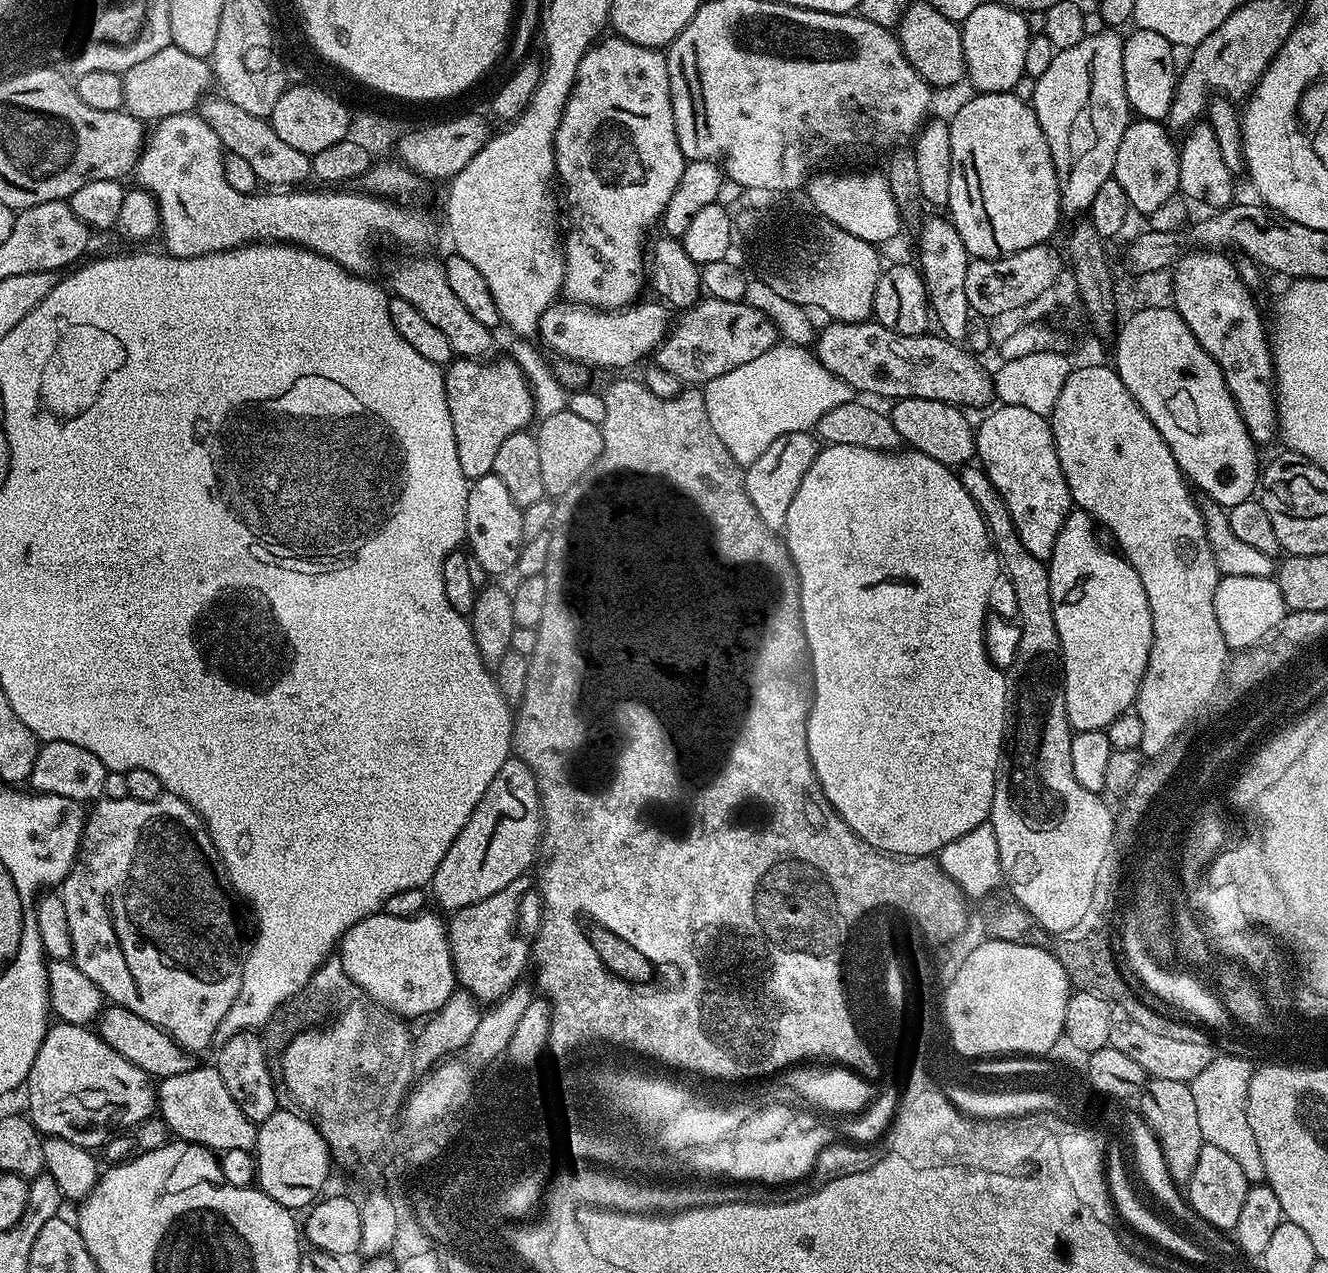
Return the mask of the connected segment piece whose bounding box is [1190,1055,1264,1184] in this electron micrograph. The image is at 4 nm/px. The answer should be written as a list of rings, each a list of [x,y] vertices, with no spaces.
[[[1217,1055],[1202,1073],[1190,1081],[1191,1093],[1197,1105],[1198,1123],[1204,1143],[1217,1146],[1238,1162],[1250,1184],[1264,1180],[1261,1150],[1255,1141],[1254,1132],[1246,1117],[1246,1098],[1249,1096],[1249,1078],[1254,1071],[1251,1059],[1236,1056],[1229,1059]]]

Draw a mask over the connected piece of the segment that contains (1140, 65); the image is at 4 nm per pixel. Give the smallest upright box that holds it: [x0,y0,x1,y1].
[1122,28,1178,121]

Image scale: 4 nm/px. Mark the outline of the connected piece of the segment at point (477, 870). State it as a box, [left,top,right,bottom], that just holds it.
[430,758,544,910]

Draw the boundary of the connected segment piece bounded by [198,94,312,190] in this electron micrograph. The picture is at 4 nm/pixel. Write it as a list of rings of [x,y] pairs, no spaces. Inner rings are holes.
[[[205,95],[198,105],[198,114],[218,134],[221,144],[228,152],[238,154],[254,170],[261,185],[271,186],[276,190],[288,190],[300,186],[304,179],[312,176],[312,157],[302,150],[294,150],[287,142],[282,142],[274,134],[271,123],[265,117],[249,114],[246,110],[234,106],[234,102],[225,100],[223,95]]]

